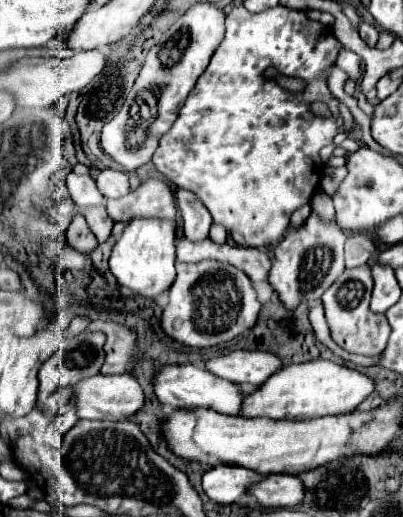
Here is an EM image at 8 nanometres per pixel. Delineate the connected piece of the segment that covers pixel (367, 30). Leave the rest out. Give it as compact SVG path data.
M362 23L362 25L358 27L358 33L360 33L360 37L362 37L370 47L376 45L376 41L378 41L378 29L376 29L376 27L372 27L370 23Z

